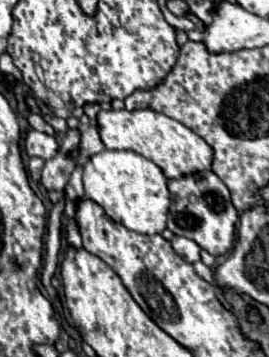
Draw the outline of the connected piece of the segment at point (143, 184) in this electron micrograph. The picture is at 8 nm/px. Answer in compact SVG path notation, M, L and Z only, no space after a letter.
M106 148L84 164L86 198L98 202L114 222L140 234L160 234L166 228L170 208L170 192L166 184L168 178L154 162L128 150L116 152Z

